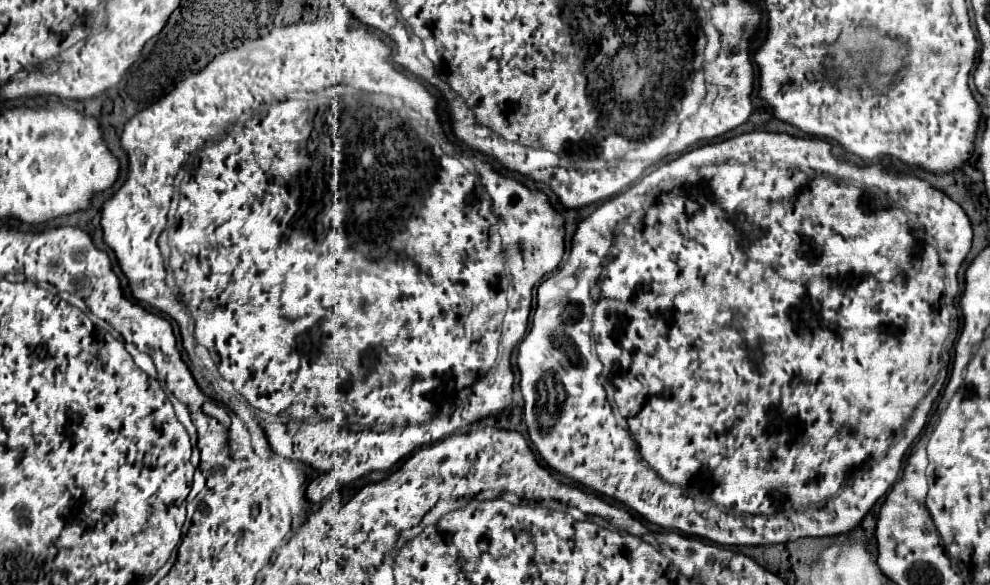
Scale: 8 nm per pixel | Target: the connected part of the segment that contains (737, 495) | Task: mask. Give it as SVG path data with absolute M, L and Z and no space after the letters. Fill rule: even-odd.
M762 134L762 136L764 136L764 138L770 138L770 140L766 140L766 142L764 142L764 154L762 154L762 156L764 156L764 158L766 158L766 154L768 154L768 146L766 146L766 144L772 144L772 140L774 140L774 136L782 136L782 140L780 140L780 138L776 138L776 150L778 150L778 158L776 158L776 164L758 164L758 162L756 162L756 160L752 160L752 162L742 162L742 164L740 164L740 162L716 162L716 164L706 164L706 162L712 162L712 152L702 152L702 146L701 146L701 147L699 147L699 148L695 148L695 149L693 149L693 150L690 150L690 152L686 152L686 154L682 154L682 156L680 156L680 158L676 158L676 160L672 160L672 162L668 162L668 164L664 164L664 166L660 166L660 168L658 168L658 170L654 170L654 172L652 172L652 174L650 174L650 178L646 178L646 176L644 176L644 178L642 178L642 180L638 180L638 182L636 182L636 184L634 184L634 186L630 186L630 188L628 188L628 190L626 190L626 192L622 192L622 194L618 194L618 196L614 196L614 198L612 198L612 200L608 200L608 202L606 202L606 204L602 204L602 206L600 206L600 208L598 208L598 210L596 210L596 212L594 212L594 214L590 214L590 216L588 216L588 218L584 218L584 220L582 220L582 222L580 222L580 224L578 224L578 228L576 228L576 232L574 232L574 238L572 238L572 248L570 248L570 256L568 256L568 262L566 262L566 264L564 264L564 266L562 266L562 268L560 268L560 270L558 270L558 274L554 274L554 276L550 276L550 278L548 278L548 280L546 280L546 282L542 282L542 284L540 284L540 286L538 286L538 306L536 306L536 312L534 312L534 318L532 318L532 328L530 328L530 332L528 332L528 336L526 336L526 338L524 338L524 340L522 340L522 344L520 344L520 346L518 346L518 358L516 358L516 364L518 364L518 370L520 370L520 392L522 392L522 398L524 398L524 414L526 414L526 416L524 416L524 418L526 418L526 426L528 426L528 434L530 434L530 438L532 438L532 442L534 442L534 446L536 446L536 450L538 450L538 454L540 454L540 456L542 456L542 460L544 460L544 462L546 462L546 464L548 464L548 466L550 466L550 468L554 468L554 470L558 470L558 472L560 472L560 474L564 474L564 476L568 476L568 478L570 478L570 480L574 480L574 482L578 482L578 484L582 484L582 486L586 486L586 488L590 488L590 490L594 490L594 492L598 492L598 494L604 494L604 496L610 496L610 498L614 498L614 500L618 500L618 502L622 502L622 504L624 504L624 506L628 506L628 508L632 508L632 510L634 510L634 512L638 512L638 514L640 514L640 516L642 516L642 518L644 518L644 520L648 520L648 522L652 522L652 524L658 524L658 526L662 526L662 528L666 528L666 530L674 530L674 532L682 532L682 534L688 534L688 536L700 536L700 538L706 538L706 540L710 540L710 542L716 542L716 544L722 544L722 546L760 546L760 544L784 544L784 542L792 542L792 540L798 540L798 538L824 538L824 536L838 536L838 534L846 534L846 532L850 532L850 530L854 530L854 528L856 528L856 526L858 526L858 524L860 524L860 522L862 522L862 518L864 518L864 516L866 516L866 514L868 514L868 512L870 512L870 508L872 508L872 506L874 506L874 504L876 504L876 502L878 502L878 500L880 500L880 498L882 498L882 496L884 496L884 494L886 494L886 492L888 492L888 490L890 490L890 488L892 488L892 486L894 486L894 484L896 484L896 482L898 482L898 478L900 478L900 472L902 472L902 458L904 458L904 454L906 454L906 450L908 450L908 448L910 448L910 444L912 444L912 442L914 442L914 441L915 441L915 440L916 440L916 438L917 438L917 437L918 437L918 436L919 436L919 434L920 434L920 432L921 432L921 431L922 431L922 429L923 429L923 428L924 428L924 427L925 427L925 424L927 424L927 422L928 422L928 416L929 416L929 414L930 414L930 412L931 412L931 410L932 410L932 404L934 404L934 400L936 400L936 398L938 398L938 396L940 396L940 390L942 390L942 386L934 386L934 384L936 384L936 380L938 380L938 382L940 382L940 384L944 384L944 374L940 374L940 370L942 370L942 364L944 364L944 342L946 342L946 338L948 338L948 334L950 334L950 316L952 316L952 314L950 314L950 308L948 308L948 304L946 304L946 298L944 298L944 296L950 296L950 298L952 298L952 300L954 300L954 296L956 296L956 292L958 292L958 282L956 282L956 272L958 272L958 268L960 268L960 266L962 266L962 262L964 262L964 258L966 258L966 256L968 256L968 252L970 252L970 248L972 248L972 224L970 224L970 218L968 218L968 216L966 216L966 212L964 212L964 210L962 210L962 208L960 208L960 206L958 206L958 204L956 204L956 202L954 202L954 200L952 200L952 198L950 198L950 196L948 196L948 194L944 194L944 192L942 192L942 190L938 190L938 188L934 188L934 186L932 186L932 184L928 184L928 182L924 182L924 180L920 180L920 178L917 178L917 177L916 177L916 176L915 176L915 175L914 175L914 174L913 174L913 170L910 170L910 172L909 172L909 173L908 173L908 174L897 174L897 173L896 173L896 172L895 172L895 171L893 171L893 167L894 167L894 164L893 164L893 161L892 161L892 160L891 160L891 159L889 159L889 158L882 158L882 159L880 159L880 161L879 161L879 162L878 162L878 164L872 164L872 166L856 166L856 164L852 164L852 162L848 162L848 160L844 160L844 158L842 158L842 156L834 156L834 154L832 154L832 146L830 146L830 144L828 144L828 142L824 142L824 140L802 140L802 138L794 138L794 136L788 136L788 134ZM780 142L782 142L782 144L788 144L788 148L786 148L786 146L784 146L784 148L780 148L780 146L778 146L778 144L780 144ZM690 168L698 168L698 170L694 170L694 174L686 174L686 170L690 170ZM606 254L608 254L608 276L605 276L605 277L604 277L604 276L603 276L603 277L602 277L602 278L601 278L601 279L600 279L600 280L599 280L599 284L598 284L598 274L600 274L600 272L602 272L602 258L606 258ZM598 285L599 285L599 287L600 287L600 290L601 290L601 293L600 293L600 297L601 297L601 298L600 298L600 300L598 300L598 304L596 304L596 306L594 306L594 290L598 290ZM602 364L604 364L604 378L606 378L606 380L608 380L608 382L610 382L610 384L612 384L612 386L614 386L614 402L616 402L616 406L620 406L620 414L622 414L622 416L624 416L624 418L626 418L626 420L628 420L628 428L630 428L630 432L632 432L632 436L631 436L631 434L630 434L630 432L629 432L629 431L628 431L628 430L626 430L626 429L623 429L623 428L620 428L620 426L618 426L618 422L616 422L616 418L614 418L614 414L612 414L612 406L608 406L608 398L606 398L606 390L604 390L604 386L602 386L602 384L600 384L600 380L598 380L598 378L600 378L600 372L602 372ZM692 482L698 482L698 484L700 484L700 486L702 486L702 494L700 494L700 492L694 492L694 490L690 490L690 488L680 488L680 486L688 486L688 484L692 484Z

